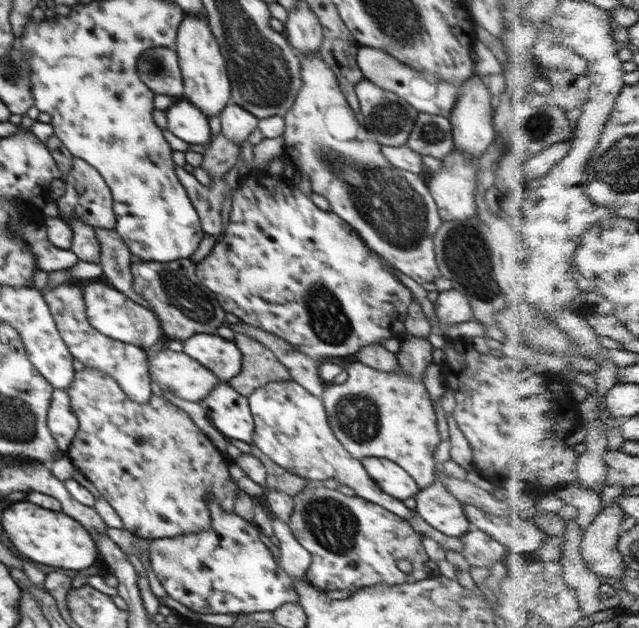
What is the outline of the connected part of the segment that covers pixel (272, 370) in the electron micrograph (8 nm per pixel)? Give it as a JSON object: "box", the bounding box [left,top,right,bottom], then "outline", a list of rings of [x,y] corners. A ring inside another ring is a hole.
{"box":[228,333,291,396],"outline":[[[235,333],[234,342],[238,344],[240,352],[244,354],[242,358],[242,372],[239,372],[233,379],[228,381],[228,384],[236,389],[236,392],[242,396],[250,396],[256,388],[261,387],[270,381],[289,381],[291,379],[288,369],[276,358],[276,355],[262,343],[258,344],[257,340],[245,335],[244,333]]]}

